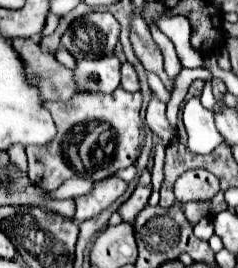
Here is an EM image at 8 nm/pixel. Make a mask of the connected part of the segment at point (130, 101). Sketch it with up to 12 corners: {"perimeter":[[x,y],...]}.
{"perimeter":[[141,92],[45,102],[49,146],[29,146],[29,178],[55,190],[103,180],[145,144]]}

